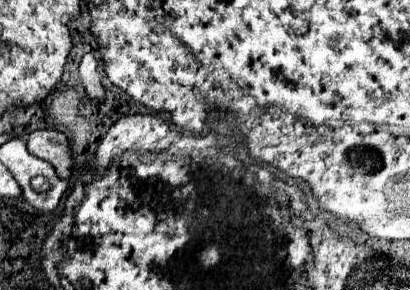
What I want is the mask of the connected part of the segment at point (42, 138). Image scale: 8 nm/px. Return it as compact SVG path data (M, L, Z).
M53 129L33 131L27 135L27 145L33 155L49 161L57 169L57 175L61 179L71 177L75 161L71 153L71 143L61 131L53 131Z

